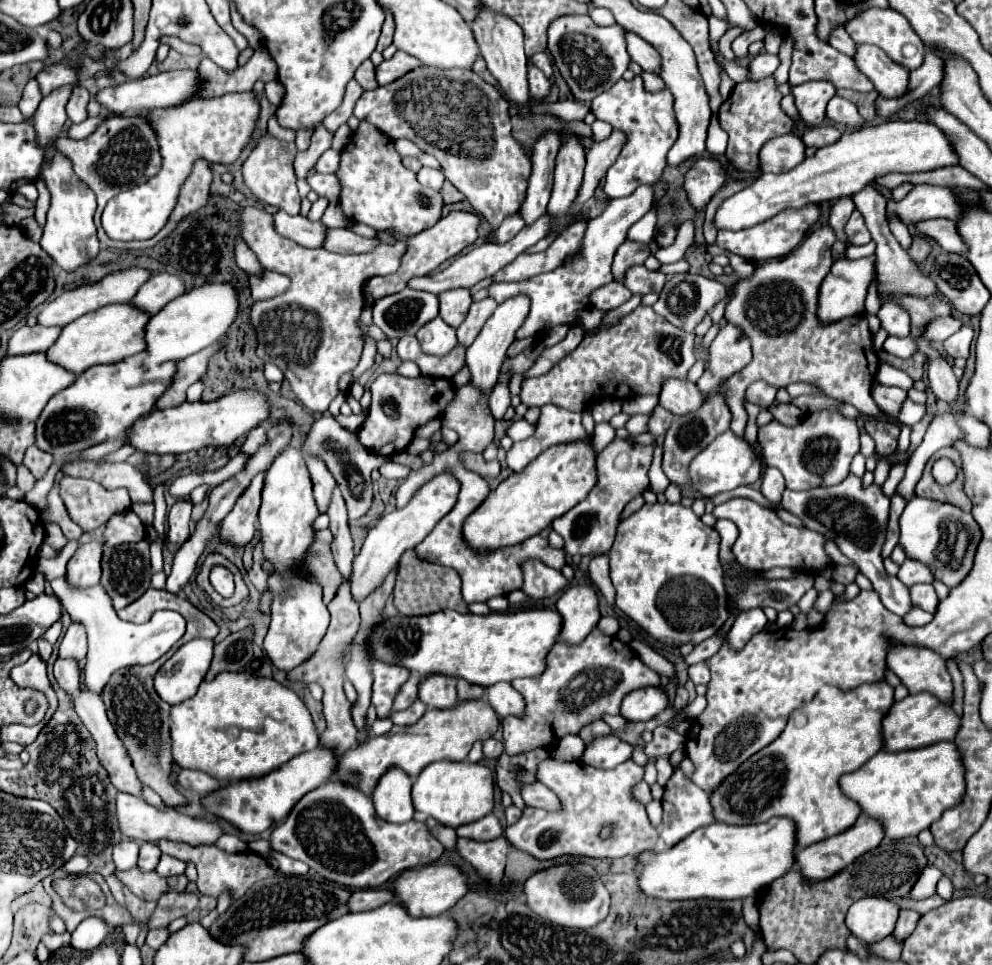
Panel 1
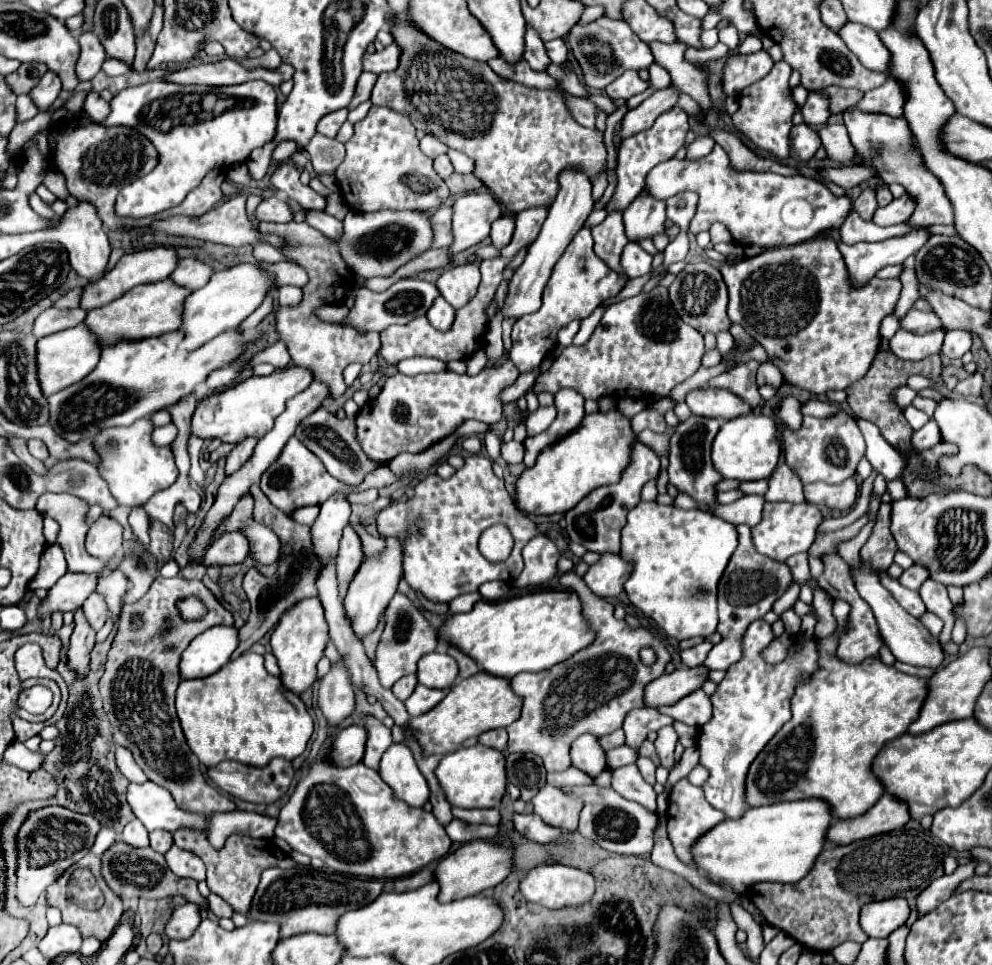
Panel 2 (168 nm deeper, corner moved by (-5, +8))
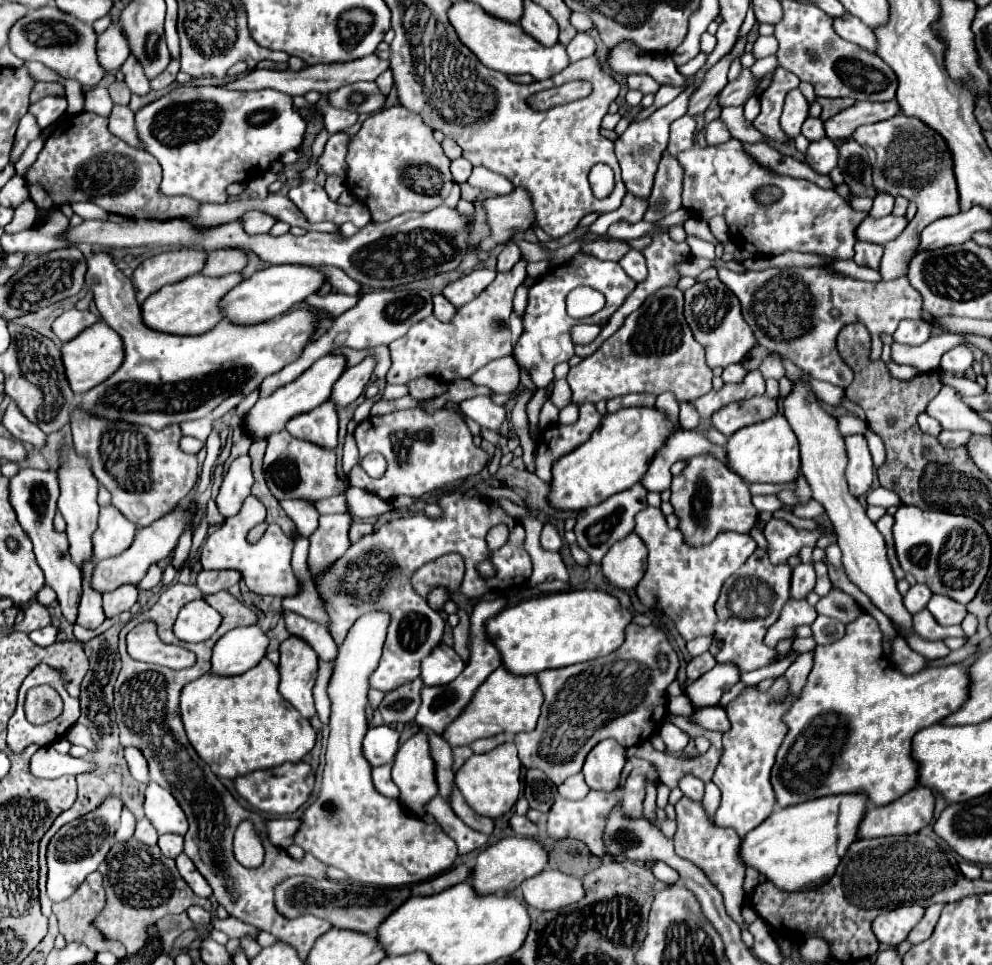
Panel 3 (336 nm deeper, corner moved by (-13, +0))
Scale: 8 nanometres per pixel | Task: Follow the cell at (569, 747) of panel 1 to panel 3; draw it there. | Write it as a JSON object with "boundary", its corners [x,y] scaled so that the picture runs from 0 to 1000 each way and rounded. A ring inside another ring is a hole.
{"boundary":[[[618,766],[606,768],[594,780],[590,793],[588,793],[588,803],[594,813],[594,818],[604,818],[604,820],[618,820],[624,813],[624,803],[630,793],[630,774],[626,774]]]}

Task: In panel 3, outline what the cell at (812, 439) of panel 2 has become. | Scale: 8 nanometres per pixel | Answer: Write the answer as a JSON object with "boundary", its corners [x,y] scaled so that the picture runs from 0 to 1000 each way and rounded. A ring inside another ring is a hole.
{"boundary":[[[858,451],[858,453],[852,453],[852,461],[854,461],[854,474],[856,474],[856,482],[852,488],[856,509],[862,515],[868,515],[880,503],[880,478],[876,474],[874,457],[870,451]]]}

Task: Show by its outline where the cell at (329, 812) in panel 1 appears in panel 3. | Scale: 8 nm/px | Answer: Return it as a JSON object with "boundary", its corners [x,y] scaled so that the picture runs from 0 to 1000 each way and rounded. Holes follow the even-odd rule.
{"boundary":[[[370,635],[360,641],[342,673],[332,708],[336,731],[326,818],[316,834],[305,842],[305,855],[297,867],[297,876],[316,884],[322,892],[348,903],[356,913],[384,919],[406,919],[453,901],[461,888],[461,876],[441,853],[432,855],[410,845],[402,830],[384,826],[374,811],[374,793],[366,784],[366,764],[370,760],[368,731],[372,697],[380,691],[384,681],[390,648],[392,639],[388,639],[388,635]]]}

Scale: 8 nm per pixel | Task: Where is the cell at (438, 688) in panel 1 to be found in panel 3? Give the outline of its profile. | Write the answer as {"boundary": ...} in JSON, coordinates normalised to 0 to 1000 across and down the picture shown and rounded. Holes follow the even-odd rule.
{"boundary":[[[443,666],[436,677],[424,685],[424,704],[428,710],[451,710],[469,691],[469,685],[459,677],[457,670]]]}

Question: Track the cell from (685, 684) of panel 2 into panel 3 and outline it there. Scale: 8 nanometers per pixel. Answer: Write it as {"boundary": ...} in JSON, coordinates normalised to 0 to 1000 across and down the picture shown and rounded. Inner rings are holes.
{"boundary":[[[723,687],[719,695],[711,697],[693,712],[693,722],[701,733],[725,731],[729,718],[733,718],[741,708],[745,708],[747,695],[739,687]]]}

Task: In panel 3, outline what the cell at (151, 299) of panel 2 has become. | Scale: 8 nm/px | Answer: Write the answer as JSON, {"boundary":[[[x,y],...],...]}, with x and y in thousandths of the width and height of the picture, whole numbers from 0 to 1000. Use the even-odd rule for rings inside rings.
{"boundary":[[[201,283],[201,285],[186,287],[184,291],[178,291],[174,295],[166,295],[164,299],[160,299],[152,308],[148,308],[146,314],[142,316],[144,333],[148,339],[164,343],[164,345],[205,347],[209,343],[213,343],[227,328],[221,314],[243,291],[245,291],[243,283],[231,283],[225,287],[207,287]]]}

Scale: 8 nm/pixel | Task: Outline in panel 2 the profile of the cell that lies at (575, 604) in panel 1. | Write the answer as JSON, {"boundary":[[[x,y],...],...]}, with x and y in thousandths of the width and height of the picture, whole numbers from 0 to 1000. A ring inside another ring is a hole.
{"boundary":[[[606,575],[606,581],[596,585],[588,596],[590,606],[606,621],[622,619],[628,610],[630,600],[634,598],[634,585],[626,581],[624,575]]]}

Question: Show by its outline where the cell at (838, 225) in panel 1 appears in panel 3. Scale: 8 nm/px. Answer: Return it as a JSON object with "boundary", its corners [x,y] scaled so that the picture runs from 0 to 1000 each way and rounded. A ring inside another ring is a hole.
{"boundary":[[[864,250],[862,266],[860,266],[860,270],[864,275],[886,279],[888,266],[890,266],[890,256],[888,254],[872,254],[872,250]]]}

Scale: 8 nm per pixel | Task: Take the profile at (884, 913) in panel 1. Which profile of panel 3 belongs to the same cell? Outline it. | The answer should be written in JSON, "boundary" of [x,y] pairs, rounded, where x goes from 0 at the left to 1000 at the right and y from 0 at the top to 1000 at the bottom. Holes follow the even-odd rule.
{"boundary":[[[916,938],[916,940],[906,940],[902,944],[896,944],[892,948],[886,948],[880,954],[880,967],[884,969],[886,977],[892,979],[906,979],[908,975],[914,973],[916,965],[928,954],[932,942],[926,938]]]}

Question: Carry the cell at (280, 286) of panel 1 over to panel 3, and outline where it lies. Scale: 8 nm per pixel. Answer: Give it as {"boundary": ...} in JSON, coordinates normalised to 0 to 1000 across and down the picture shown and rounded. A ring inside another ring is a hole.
{"boundary":[[[332,304],[332,306],[316,306],[311,308],[307,314],[314,318],[314,320],[320,320],[320,322],[326,322],[326,324],[332,324],[336,328],[342,328],[344,324],[348,324],[350,320],[354,320],[356,316],[360,316],[362,312],[362,306],[346,306],[346,304]]]}

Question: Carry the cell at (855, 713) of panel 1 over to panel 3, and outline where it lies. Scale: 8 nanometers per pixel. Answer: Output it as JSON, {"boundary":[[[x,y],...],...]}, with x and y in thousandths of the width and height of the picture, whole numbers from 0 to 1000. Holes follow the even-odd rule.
{"boundary":[[[870,635],[864,644],[854,648],[854,656],[848,664],[830,670],[826,668],[822,673],[820,693],[809,720],[799,726],[795,739],[789,741],[793,762],[783,778],[783,789],[777,801],[785,836],[832,824],[864,820],[874,820],[880,834],[894,834],[924,816],[926,791],[918,782],[918,766],[926,755],[947,749],[971,733],[971,728],[977,724],[977,691],[936,691],[920,699],[910,699],[896,687],[888,666],[890,656],[884,644]]]}

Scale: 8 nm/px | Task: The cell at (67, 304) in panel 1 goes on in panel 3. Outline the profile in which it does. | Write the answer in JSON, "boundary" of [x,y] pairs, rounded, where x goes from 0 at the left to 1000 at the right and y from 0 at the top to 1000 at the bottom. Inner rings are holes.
{"boundary":[[[182,256],[146,268],[134,283],[138,312],[144,314],[150,306],[160,302],[164,295],[172,295],[191,285],[203,283],[203,279],[207,277],[207,268],[209,268],[209,260],[199,256]]]}

